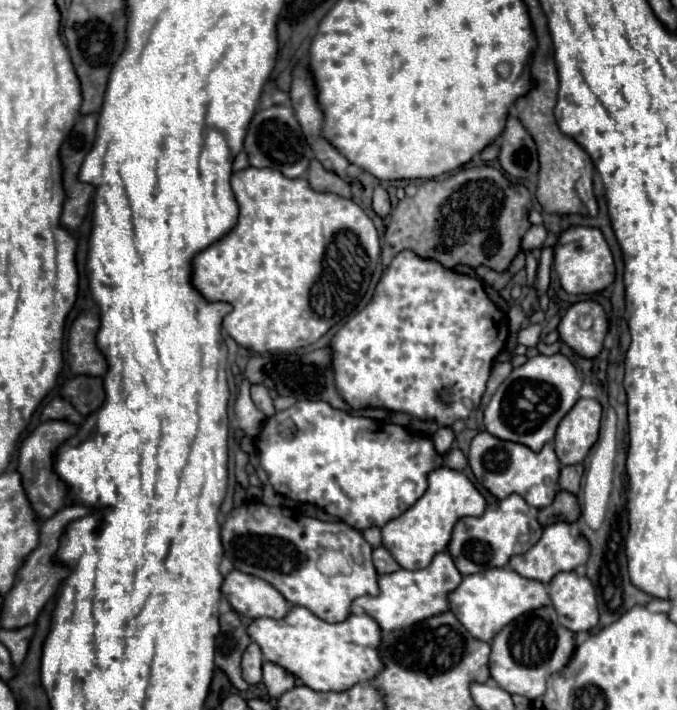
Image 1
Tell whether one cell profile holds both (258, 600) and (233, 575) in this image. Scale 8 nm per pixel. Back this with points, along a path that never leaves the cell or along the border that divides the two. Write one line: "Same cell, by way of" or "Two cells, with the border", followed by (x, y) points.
Same cell, by way of (235, 588)

